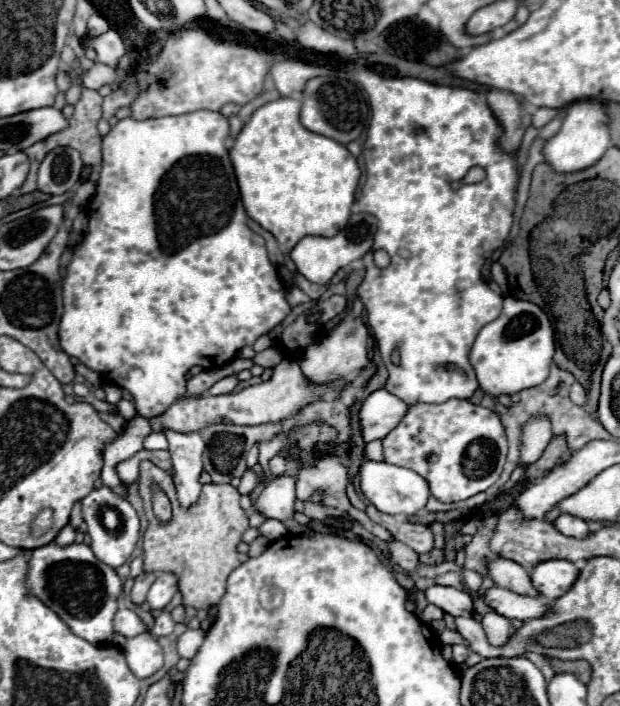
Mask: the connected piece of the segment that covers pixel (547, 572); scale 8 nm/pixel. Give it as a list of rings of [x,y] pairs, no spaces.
[[[546,560],[532,570],[532,582],[542,596],[556,600],[574,586],[578,574],[580,570],[568,560]]]

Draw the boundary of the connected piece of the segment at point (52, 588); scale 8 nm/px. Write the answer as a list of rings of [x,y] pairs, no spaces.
[[[50,542],[46,546],[34,548],[28,560],[26,586],[30,594],[42,600],[50,610],[54,610],[76,636],[92,644],[112,642],[112,618],[118,610],[122,580],[118,578],[114,568],[110,568],[94,556],[90,546],[78,542],[58,546],[56,542]]]

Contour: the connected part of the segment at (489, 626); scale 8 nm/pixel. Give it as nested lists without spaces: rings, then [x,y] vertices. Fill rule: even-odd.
[[[484,614],[482,626],[492,646],[504,646],[510,638],[510,622],[500,614]]]

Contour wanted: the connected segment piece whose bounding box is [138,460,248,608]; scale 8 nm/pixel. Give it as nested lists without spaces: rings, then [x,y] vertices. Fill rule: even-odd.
[[[150,460],[140,462],[138,490],[144,500],[146,518],[150,522],[144,534],[144,570],[174,572],[178,576],[178,588],[184,606],[210,608],[218,604],[220,596],[224,596],[228,574],[248,560],[246,554],[236,550],[238,542],[242,540],[242,532],[248,528],[248,516],[240,508],[240,492],[232,484],[204,484],[198,502],[190,508],[182,508],[176,498],[172,476]],[[152,482],[158,482],[162,490],[168,492],[172,502],[174,516],[168,522],[168,528],[162,528],[152,514]]]

